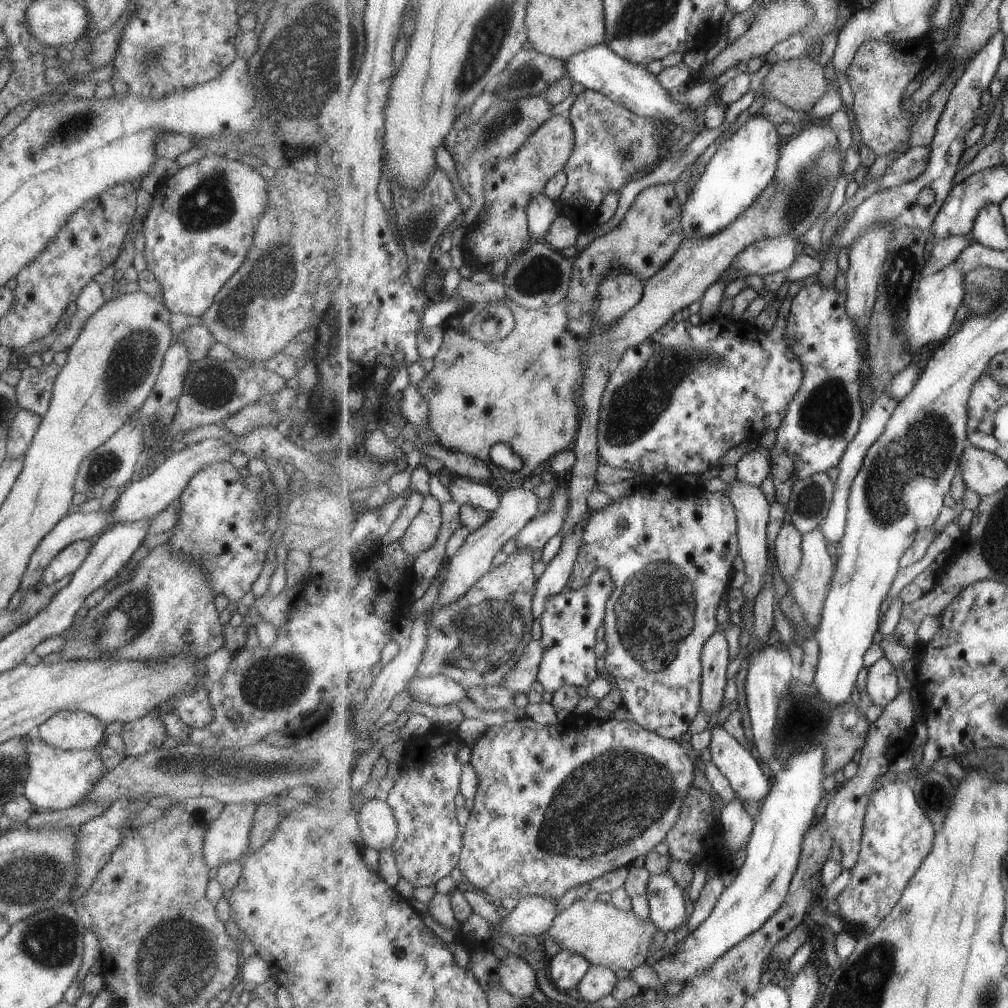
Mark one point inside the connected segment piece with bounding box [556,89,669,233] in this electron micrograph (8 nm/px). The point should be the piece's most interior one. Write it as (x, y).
(614, 146)

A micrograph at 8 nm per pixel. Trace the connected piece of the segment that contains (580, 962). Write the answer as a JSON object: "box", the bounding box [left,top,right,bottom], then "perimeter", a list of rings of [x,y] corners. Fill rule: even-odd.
{"box":[549,950,592,993],"perimeter":[[[573,950],[559,951],[549,963],[549,982],[563,993],[575,993],[592,963]]]}

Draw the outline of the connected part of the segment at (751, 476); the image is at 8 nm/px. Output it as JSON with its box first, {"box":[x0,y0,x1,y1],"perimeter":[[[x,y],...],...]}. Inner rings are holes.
{"box":[733,447,772,486],"perimeter":[[[757,447],[755,450],[743,455],[733,468],[743,484],[761,486],[763,480],[772,474],[772,452],[769,449]]]}

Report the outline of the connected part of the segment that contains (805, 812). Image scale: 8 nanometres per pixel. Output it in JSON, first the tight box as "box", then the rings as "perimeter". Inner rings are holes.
{"box":[652,746,825,985],"perimeter":[[[813,746],[791,756],[771,775],[772,785],[769,794],[760,803],[753,836],[746,848],[745,864],[736,872],[734,881],[719,899],[711,916],[676,944],[675,954],[668,954],[654,962],[652,969],[661,985],[671,980],[678,980],[682,985],[699,972],[709,970],[723,954],[758,931],[783,906],[799,868],[803,840],[807,830],[813,826],[817,806],[823,804],[825,746]]]}

